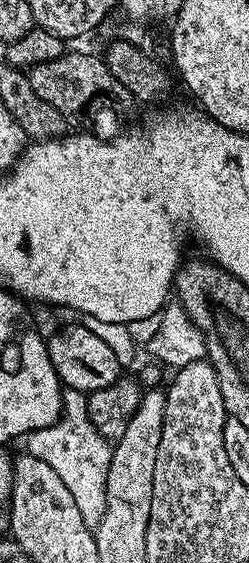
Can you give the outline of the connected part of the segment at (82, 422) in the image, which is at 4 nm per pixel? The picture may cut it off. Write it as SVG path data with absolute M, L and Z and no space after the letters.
M73 388L61 393L63 416L49 427L42 427L29 433L26 438L29 455L40 457L66 485L81 511L82 520L90 529L95 529L101 521L106 506L105 482L111 460L109 441L103 439L91 424L87 414L87 395Z

